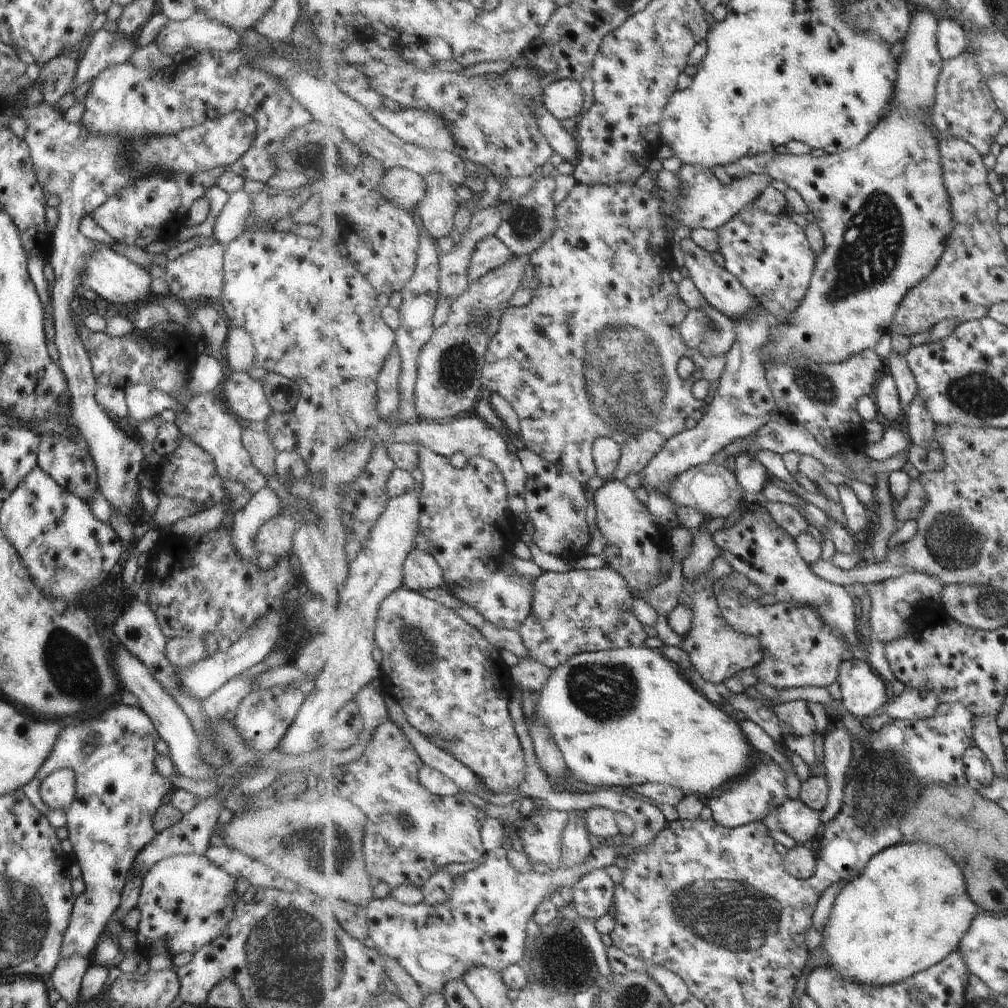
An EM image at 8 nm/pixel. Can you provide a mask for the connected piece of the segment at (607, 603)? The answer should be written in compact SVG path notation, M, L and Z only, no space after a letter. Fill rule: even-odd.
M609 566L600 569L573 569L566 573L544 572L535 580L531 614L518 633L534 660L549 669L558 669L574 656L611 649L641 647L647 640L643 624L633 614L634 594L623 575Z

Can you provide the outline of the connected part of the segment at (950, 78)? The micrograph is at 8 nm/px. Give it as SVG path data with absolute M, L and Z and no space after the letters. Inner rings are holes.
M965 52L957 58L944 60L934 108L934 123L936 137L940 142L947 137L963 137L983 156L991 152L997 134L1005 125L1005 117L1001 114L992 90L971 53Z

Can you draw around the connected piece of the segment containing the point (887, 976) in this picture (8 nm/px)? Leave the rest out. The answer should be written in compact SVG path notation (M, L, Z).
M935 843L899 844L899 846L892 846L877 853L868 862L868 867L863 871L863 874L845 883L843 890L835 898L829 922L822 933L823 950L828 956L828 964L838 970L845 978L869 986L897 984L918 975L921 971L930 969L949 957L951 953L959 950L962 940L970 932L972 922L981 911L980 906L971 898L966 876L946 850L943 850L941 846L935 846Z

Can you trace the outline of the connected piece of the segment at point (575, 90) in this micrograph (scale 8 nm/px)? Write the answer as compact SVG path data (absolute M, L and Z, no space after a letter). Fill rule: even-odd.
M555 80L543 90L541 100L547 110L561 121L564 118L577 118L581 114L585 92L578 80Z

